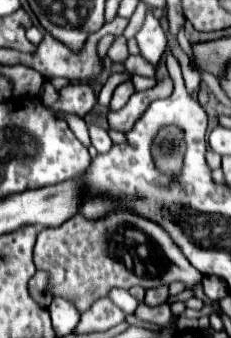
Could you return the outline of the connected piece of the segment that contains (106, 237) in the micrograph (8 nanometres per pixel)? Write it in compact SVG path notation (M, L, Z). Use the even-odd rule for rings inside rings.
M131 212L109 214L107 218L95 222L89 222L81 214L75 214L57 228L43 228L37 234L33 260L37 270L47 270L51 274L53 296L71 298L81 312L85 312L97 298L105 296L113 286L127 290L131 286L157 288L157 286L169 286L169 282L183 282L191 290L203 280L203 274L199 270L193 270L193 266L185 262L185 256L181 254L181 250L177 250L177 244L169 238L169 234L161 226L145 218L139 218Z

